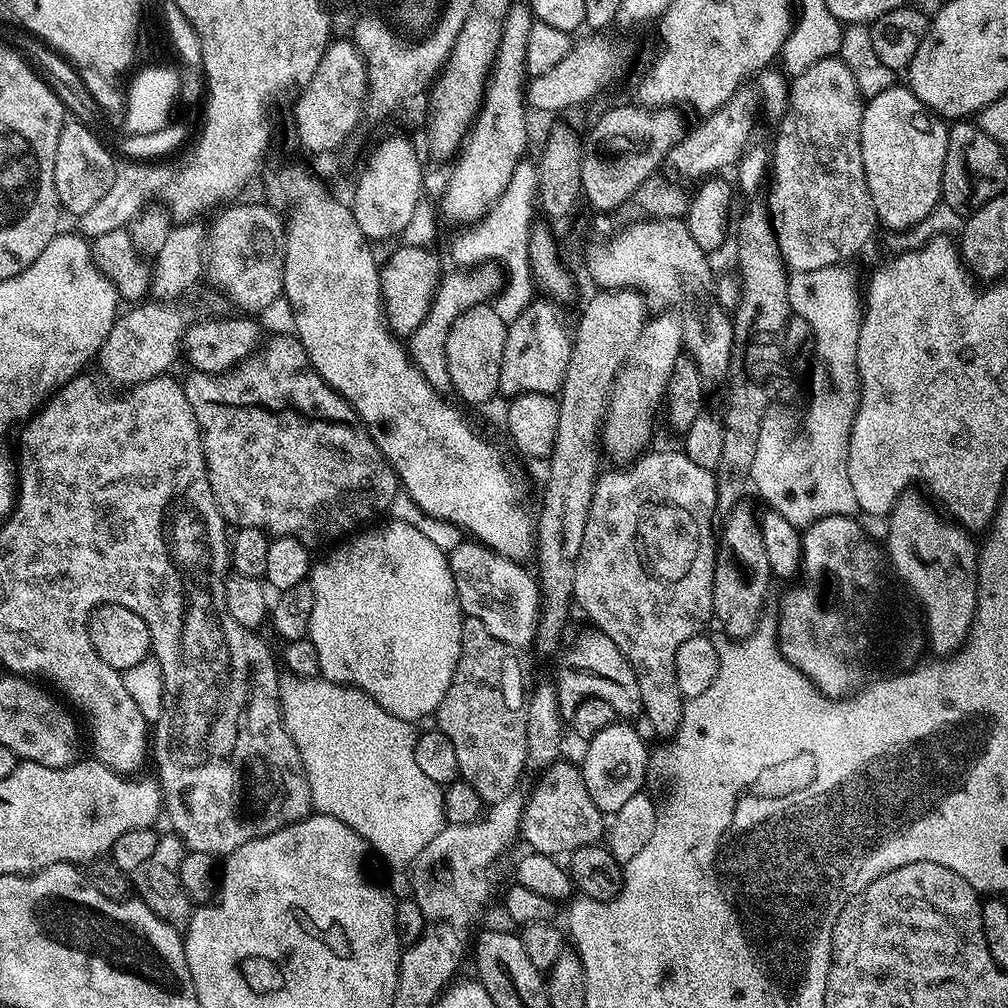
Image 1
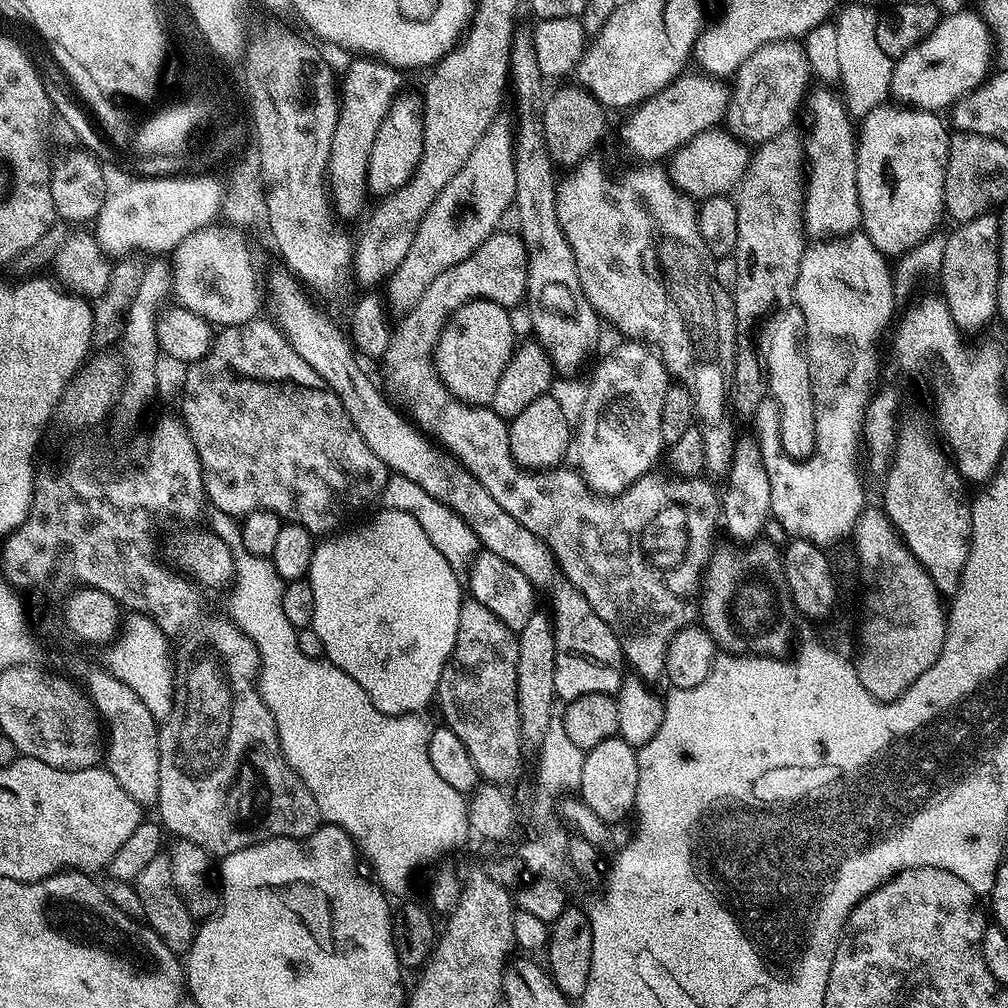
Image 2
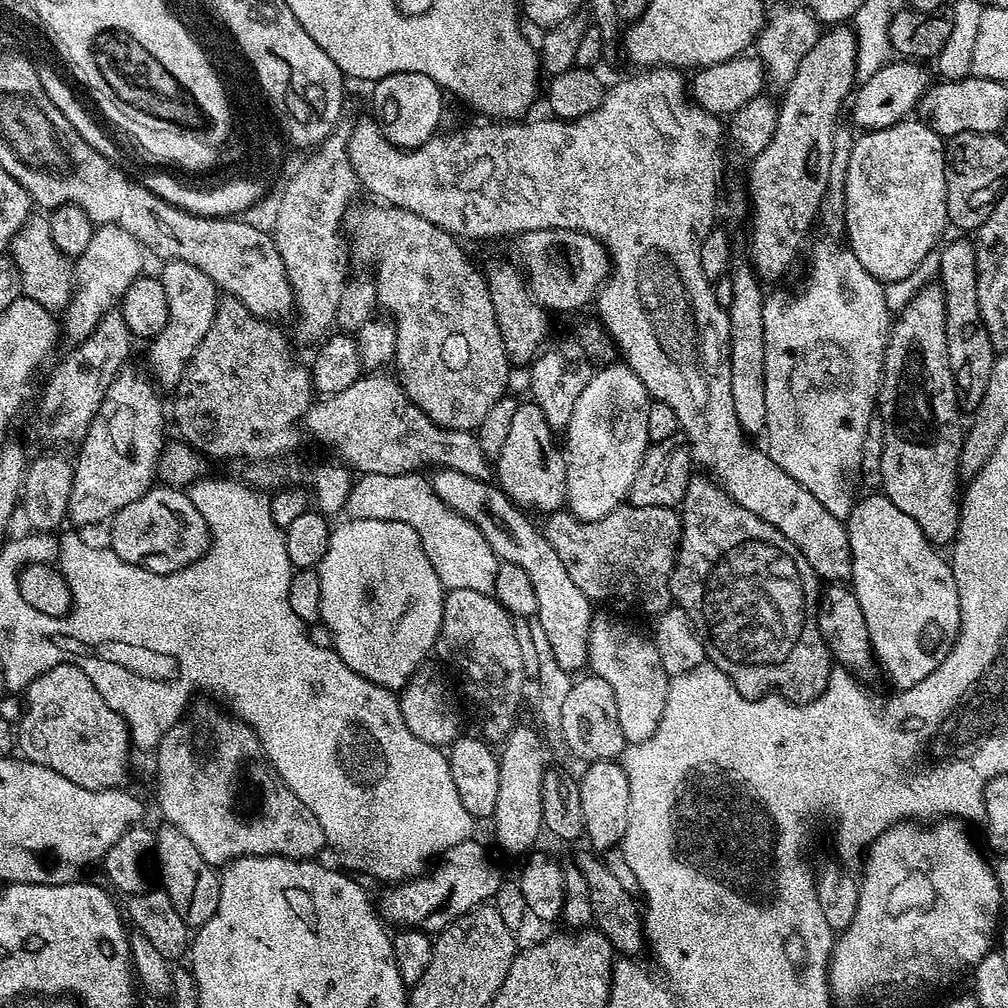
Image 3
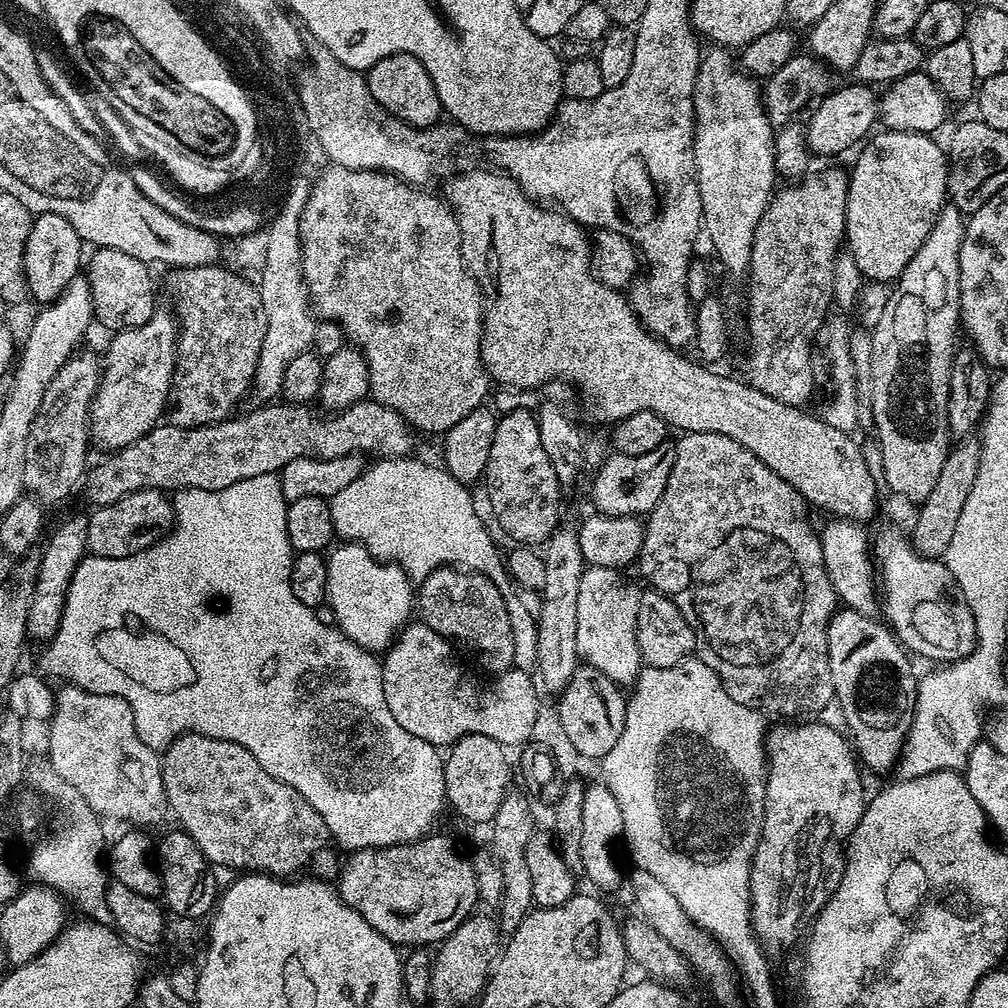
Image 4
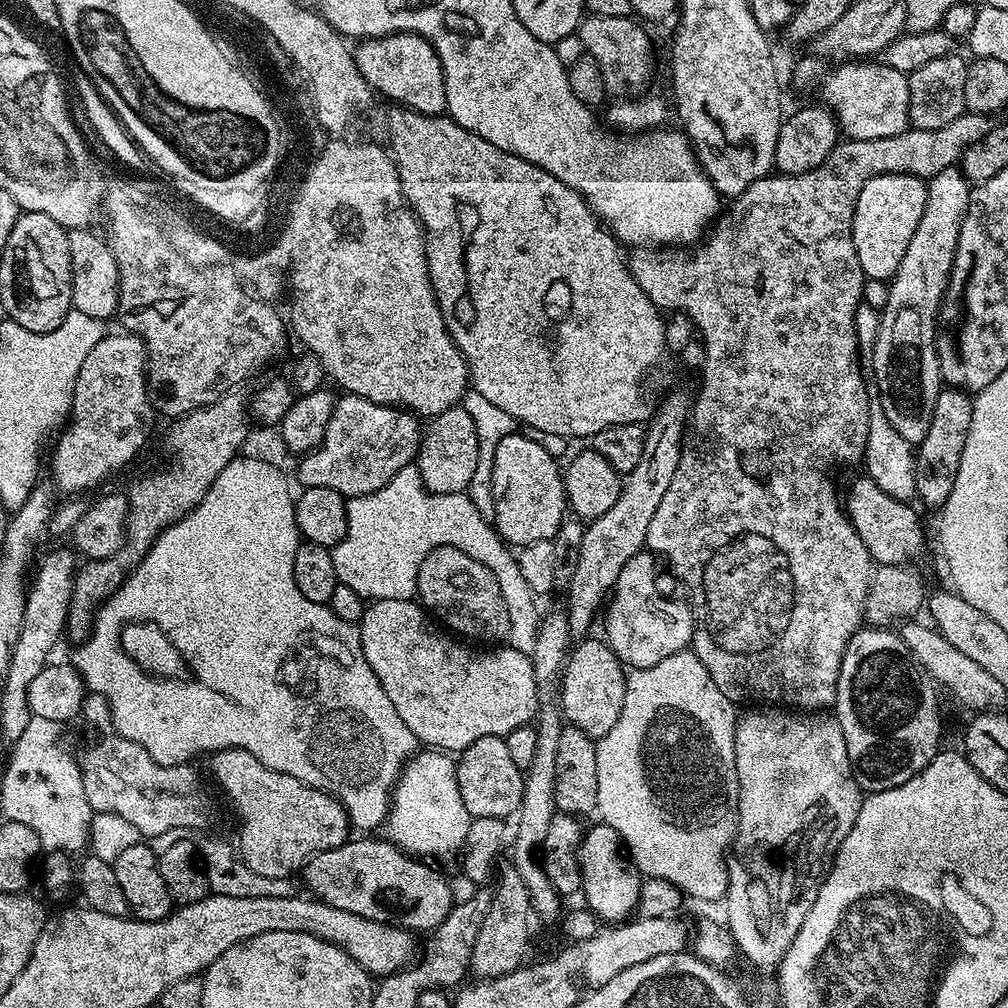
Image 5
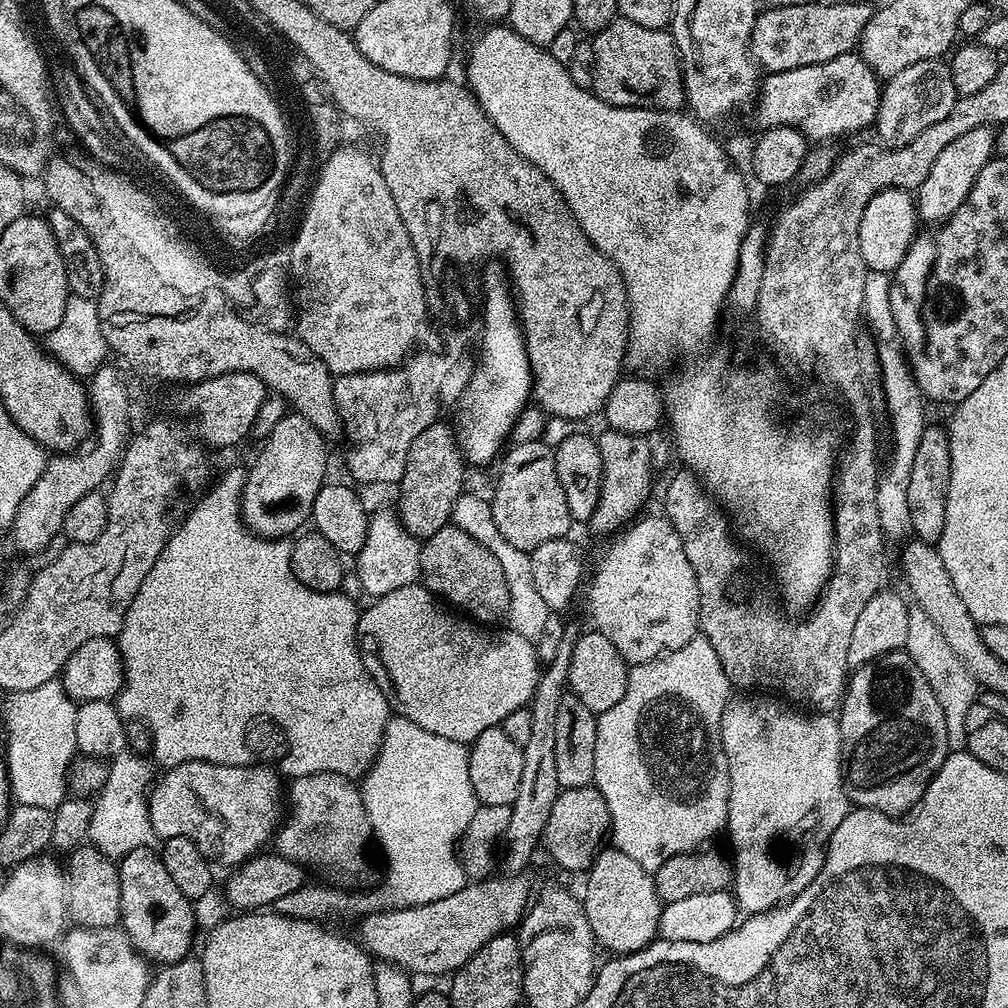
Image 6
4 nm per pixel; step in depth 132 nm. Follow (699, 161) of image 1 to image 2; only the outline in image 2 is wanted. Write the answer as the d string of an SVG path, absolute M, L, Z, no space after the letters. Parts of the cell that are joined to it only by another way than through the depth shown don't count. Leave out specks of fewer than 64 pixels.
M799 39L778 40L754 50L754 54L750 54L746 62L742 62L734 77L736 85L733 83L730 88L726 117L727 131L734 133L749 146L765 144L770 138L789 131L795 125L792 123L796 120L796 111L799 110L800 103L805 103L804 91L808 88L808 76L810 78L807 52Z

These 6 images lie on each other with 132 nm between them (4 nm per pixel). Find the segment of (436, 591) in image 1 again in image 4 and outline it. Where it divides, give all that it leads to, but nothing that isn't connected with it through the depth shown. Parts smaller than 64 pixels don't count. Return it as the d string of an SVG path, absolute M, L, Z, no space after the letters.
M344 542L341 548L333 547L328 562L327 607L332 607L336 615L335 627L355 642L359 648L365 648L369 654L383 654L392 646L393 640L400 635L400 629L414 616L414 584L399 564L385 562L371 556L358 542Z

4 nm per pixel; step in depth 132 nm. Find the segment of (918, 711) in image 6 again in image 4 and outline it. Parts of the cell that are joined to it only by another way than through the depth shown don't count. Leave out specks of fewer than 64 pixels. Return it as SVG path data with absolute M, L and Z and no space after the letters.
M846 607L832 613L832 620L828 623L828 669L830 678L834 678L835 703L840 704L840 712L848 723L846 732L859 763L872 772L888 772L891 768L893 771L904 745L908 743L908 731L912 729L916 709L918 683L917 673L912 673L911 662L904 645L896 639L892 629L879 619L858 614Z

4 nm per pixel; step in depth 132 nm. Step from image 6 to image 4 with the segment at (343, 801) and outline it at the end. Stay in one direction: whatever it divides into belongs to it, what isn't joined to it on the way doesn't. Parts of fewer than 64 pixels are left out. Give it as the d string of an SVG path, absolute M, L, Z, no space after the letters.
M188 732L163 749L160 769L170 812L180 819L179 827L198 842L198 850L202 850L209 865L221 864L248 874L288 878L299 873L296 872L299 868L307 864L309 867L315 852L329 843L328 827L322 822L322 814L318 814L298 790L266 774L266 770L258 766L258 758L234 742Z

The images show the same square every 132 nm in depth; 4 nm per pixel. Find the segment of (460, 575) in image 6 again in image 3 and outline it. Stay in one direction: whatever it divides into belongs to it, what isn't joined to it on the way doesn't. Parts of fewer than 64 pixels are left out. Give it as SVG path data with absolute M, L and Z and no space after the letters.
M449 588L444 593L442 624L434 652L456 671L465 698L476 707L476 712L480 715L479 731L483 739L489 742L503 741L518 720L516 710L520 706L520 687L526 683L526 677L522 666L522 654L518 651L518 638L514 638L515 624L512 613L500 605L495 595L457 588Z

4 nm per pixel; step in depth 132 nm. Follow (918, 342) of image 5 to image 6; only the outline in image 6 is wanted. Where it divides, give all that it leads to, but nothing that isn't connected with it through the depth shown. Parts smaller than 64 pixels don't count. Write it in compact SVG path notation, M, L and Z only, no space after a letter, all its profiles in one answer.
M991 127L975 128L970 130L970 134L962 134L962 138L957 138L938 154L938 159L934 161L934 166L930 166L930 174L926 174L926 182L918 190L915 197L916 211L919 219L924 220L925 225L939 226L958 210L966 202L978 174L989 160L993 159L996 147L996 134Z

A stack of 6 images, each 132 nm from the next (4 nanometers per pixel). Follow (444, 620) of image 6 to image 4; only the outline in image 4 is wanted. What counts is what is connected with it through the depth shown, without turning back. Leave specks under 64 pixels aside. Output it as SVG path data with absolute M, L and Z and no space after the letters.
M409 622L400 629L400 635L392 642L391 648L382 656L382 667L384 673L382 674L382 682L386 690L386 706L390 706L390 714L394 714L394 718L398 718L398 726L402 726L402 730L406 730L414 738L422 738L426 742L437 746L451 746L457 740L461 740L464 736L470 734L486 734L486 738L494 738L494 742L503 744L505 746L523 746L533 739L532 731L534 730L535 719L538 716L539 706L542 703L541 697L536 697L538 693L538 684L529 673L519 670L509 670L501 672L495 677L493 684L483 684L476 676L471 676L466 669L460 665L461 657L458 655L457 649L453 648L448 641L442 639L434 630L430 630L430 626L423 622Z

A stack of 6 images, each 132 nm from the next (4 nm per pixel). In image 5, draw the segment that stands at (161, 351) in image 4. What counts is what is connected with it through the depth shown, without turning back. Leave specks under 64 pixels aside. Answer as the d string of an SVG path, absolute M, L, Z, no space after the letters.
M123 330L117 336L105 334L102 342L86 354L86 362L82 362L82 370L78 370L78 382L74 382L74 398L72 399L72 415L63 425L64 433L52 452L52 476L55 487L64 494L84 494L87 488L96 488L107 476L124 468L144 448L148 435L152 432L152 416L154 409L148 397L148 358L140 337Z

